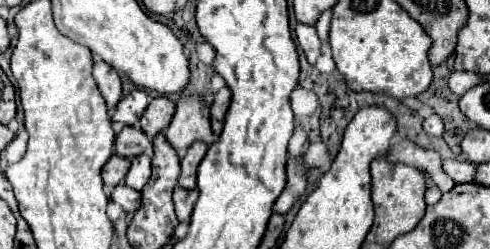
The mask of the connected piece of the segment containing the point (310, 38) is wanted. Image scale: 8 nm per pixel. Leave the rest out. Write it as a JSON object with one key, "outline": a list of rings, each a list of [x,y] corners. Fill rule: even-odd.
{"outline":[[[297,24],[297,40],[307,56],[307,60],[311,64],[317,62],[319,54],[321,54],[321,42],[317,38],[317,32],[315,32],[315,26],[305,26],[305,24]]]}

